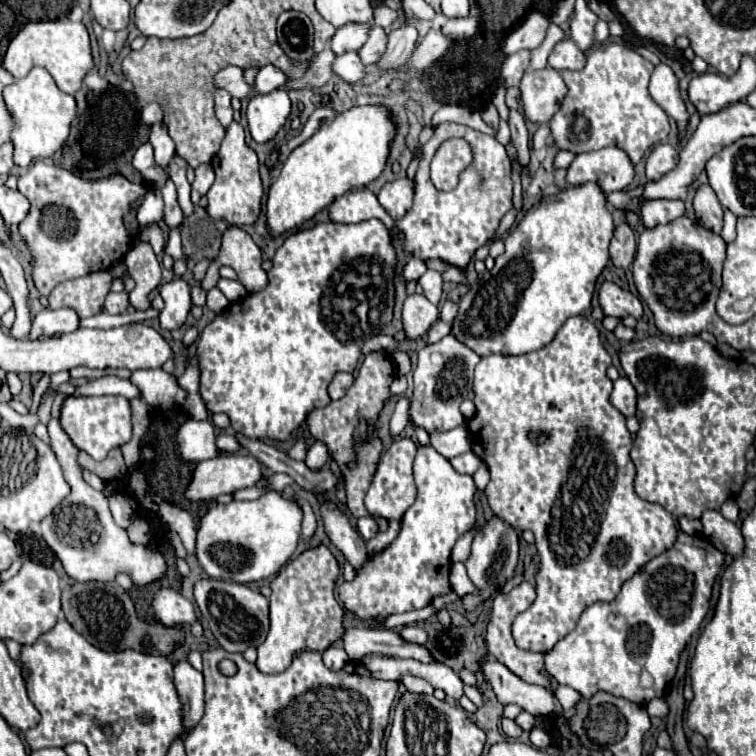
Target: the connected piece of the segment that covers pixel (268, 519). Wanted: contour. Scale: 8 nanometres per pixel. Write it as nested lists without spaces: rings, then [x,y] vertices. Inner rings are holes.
[[[268,490],[256,500],[216,504],[200,522],[196,558],[206,574],[216,580],[248,584],[276,576],[298,546],[302,518],[302,508],[276,490]]]

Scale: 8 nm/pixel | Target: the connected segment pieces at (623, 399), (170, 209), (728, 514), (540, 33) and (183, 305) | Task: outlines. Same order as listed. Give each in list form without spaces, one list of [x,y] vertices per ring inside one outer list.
[[[618,378],[614,382],[614,390],[610,394],[610,402],[614,408],[618,408],[624,416],[634,416],[636,414],[636,390],[628,382],[628,378]]]
[[[168,178],[164,188],[162,188],[162,196],[164,196],[164,220],[170,228],[176,228],[178,224],[182,224],[184,220],[184,214],[182,214],[182,208],[178,204],[178,198],[176,198],[176,186],[174,182]]]
[[[726,500],[726,502],[722,504],[722,510],[720,510],[720,512],[722,512],[724,518],[736,522],[736,520],[738,520],[738,514],[740,514],[740,508],[738,508],[738,504],[736,504],[734,500]]]
[[[530,14],[512,34],[508,34],[504,42],[504,54],[510,56],[518,50],[534,50],[542,44],[546,30],[550,26],[550,20],[542,14]]]
[[[174,278],[168,284],[162,284],[160,296],[164,298],[166,306],[160,312],[160,326],[164,330],[176,330],[186,322],[186,316],[192,308],[190,302],[190,286],[182,278]]]

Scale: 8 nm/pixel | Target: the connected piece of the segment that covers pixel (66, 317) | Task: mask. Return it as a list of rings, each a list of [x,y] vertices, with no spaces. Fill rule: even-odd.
[[[42,308],[32,320],[32,328],[30,328],[28,338],[30,340],[38,340],[42,336],[50,338],[50,336],[56,336],[56,334],[72,332],[78,326],[80,326],[80,318],[74,310],[68,310],[68,308],[60,308],[60,310]]]

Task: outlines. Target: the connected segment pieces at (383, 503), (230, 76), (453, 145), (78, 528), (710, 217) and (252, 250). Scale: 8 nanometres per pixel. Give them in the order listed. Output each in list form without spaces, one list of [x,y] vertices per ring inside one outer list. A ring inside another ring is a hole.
[[[398,438],[392,442],[392,446],[384,452],[380,458],[376,472],[372,476],[372,484],[368,488],[368,494],[364,498],[366,510],[374,518],[386,518],[386,520],[400,520],[402,514],[414,504],[416,500],[416,484],[412,476],[412,462],[416,456],[416,444],[406,438]]]
[[[228,66],[216,74],[216,86],[228,90],[234,98],[246,98],[252,90],[250,84],[244,82],[244,70],[236,66]]]
[[[460,138],[444,142],[436,150],[430,164],[432,184],[438,190],[454,190],[458,184],[458,176],[468,166],[468,162],[472,162],[472,148],[468,146],[468,142]]]
[[[58,394],[52,402],[52,418],[48,424],[48,436],[50,436],[50,448],[54,450],[72,492],[68,498],[64,498],[60,506],[56,506],[56,512],[52,512],[40,522],[42,538],[62,562],[62,568],[66,570],[66,574],[76,582],[92,582],[92,580],[108,582],[108,580],[114,580],[118,572],[130,574],[134,584],[138,586],[154,582],[166,572],[164,556],[158,550],[152,550],[148,546],[130,544],[126,530],[116,526],[116,522],[112,520],[108,498],[84,482],[82,468],[76,460],[78,448],[72,444],[72,440],[62,430],[60,420],[58,420],[66,398],[68,394]]]
[[[700,184],[698,190],[696,190],[696,196],[694,196],[694,210],[696,210],[696,220],[712,230],[714,234],[720,234],[722,230],[722,206],[712,190],[710,184]]]
[[[232,226],[224,232],[218,260],[209,266],[201,282],[201,287],[204,290],[209,291],[217,285],[220,277],[219,270],[222,266],[230,266],[236,270],[238,282],[244,284],[248,294],[260,292],[268,284],[266,272],[262,270],[260,248],[238,226]]]

